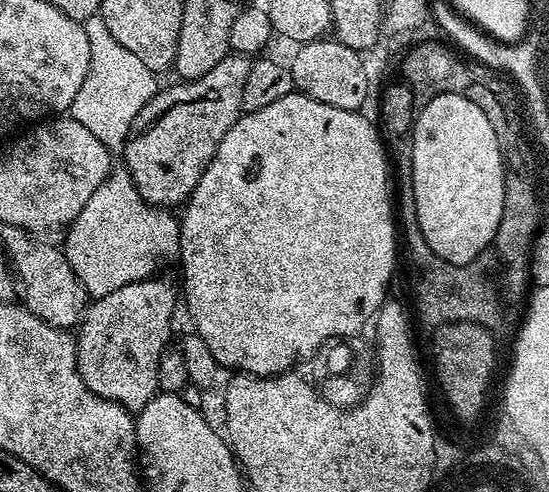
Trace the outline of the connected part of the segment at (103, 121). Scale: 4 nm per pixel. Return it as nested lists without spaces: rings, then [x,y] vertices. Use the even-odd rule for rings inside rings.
[[[101,17],[85,20],[84,26],[90,46],[88,77],[84,77],[84,85],[76,92],[68,115],[94,133],[106,147],[118,149],[129,139],[130,126],[140,109],[160,90],[159,76],[108,33],[108,25],[104,25]]]

